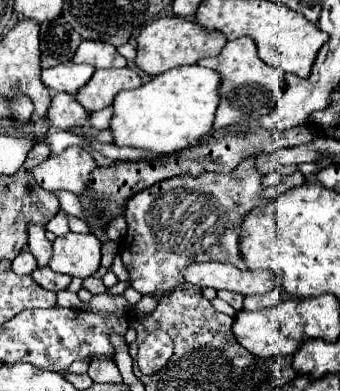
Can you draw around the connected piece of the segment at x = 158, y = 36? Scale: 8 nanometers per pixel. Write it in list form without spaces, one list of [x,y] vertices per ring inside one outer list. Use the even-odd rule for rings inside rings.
[[[179,16],[159,18],[159,20],[155,20],[153,24],[145,26],[139,32],[135,64],[145,74],[155,76],[155,74],[163,74],[165,70],[171,70],[175,66],[195,64],[201,58],[217,56],[223,50],[225,44],[227,44],[227,40],[223,38],[223,34],[219,34],[219,32],[205,32],[193,20],[185,20],[185,18],[179,18]]]

